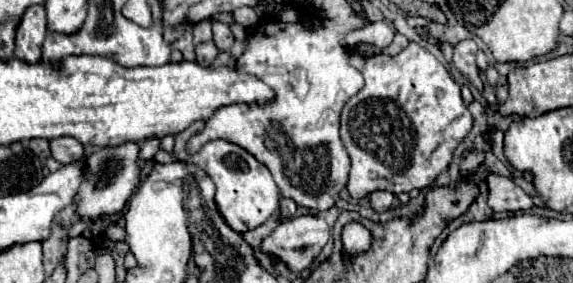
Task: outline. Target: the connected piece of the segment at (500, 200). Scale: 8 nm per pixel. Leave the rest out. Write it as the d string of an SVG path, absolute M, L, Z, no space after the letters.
M489 175L487 183L489 183L489 205L495 213L529 211L533 207L533 199L509 177Z

